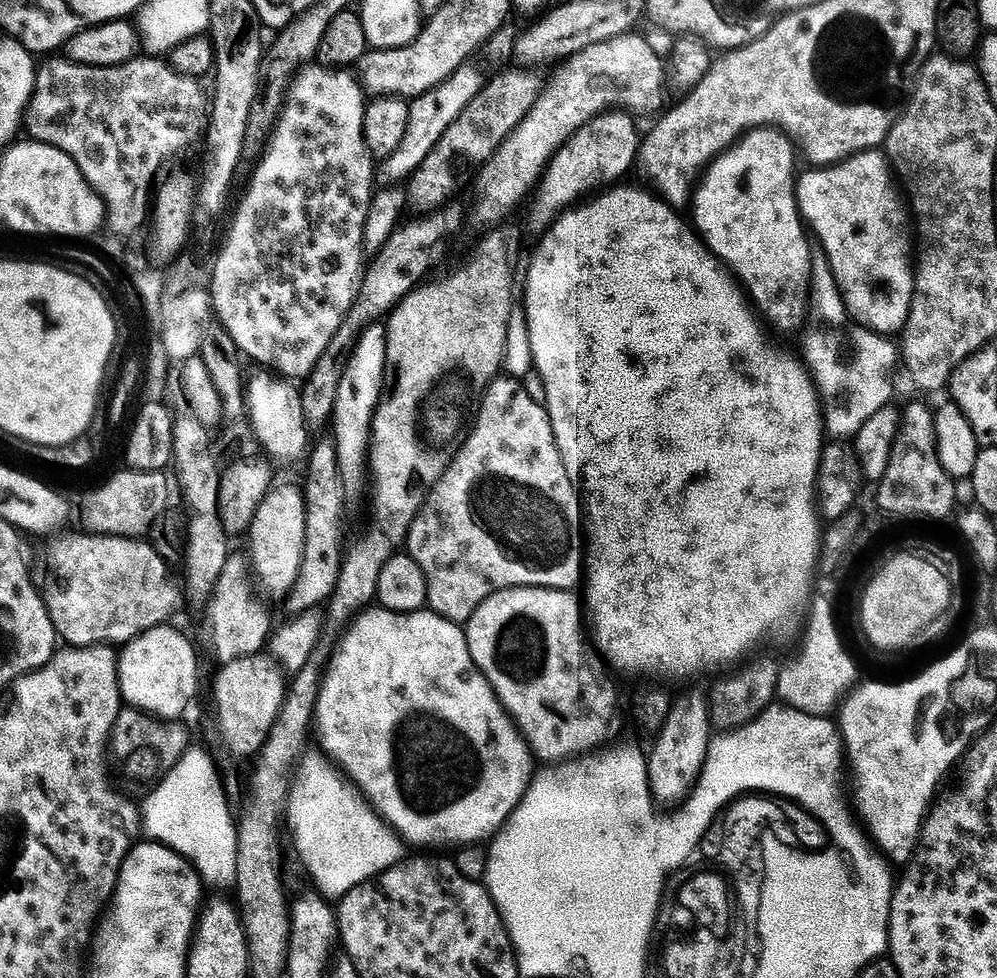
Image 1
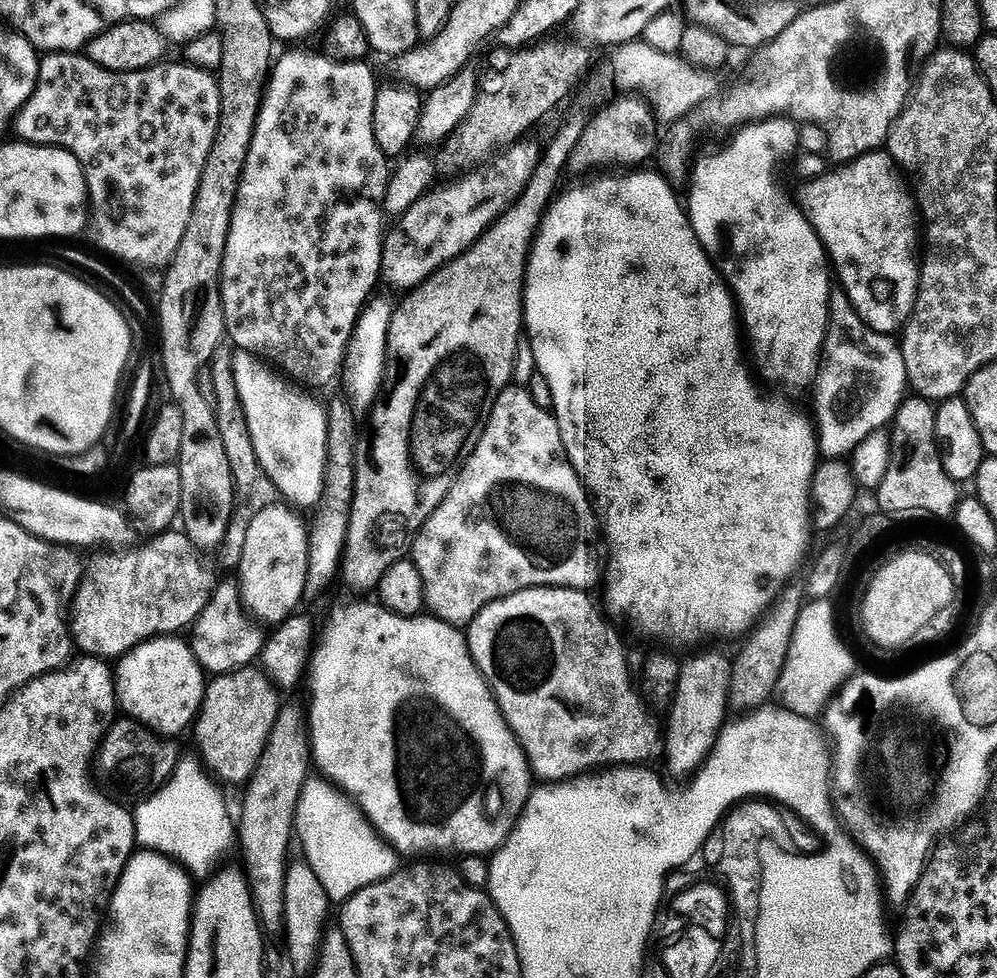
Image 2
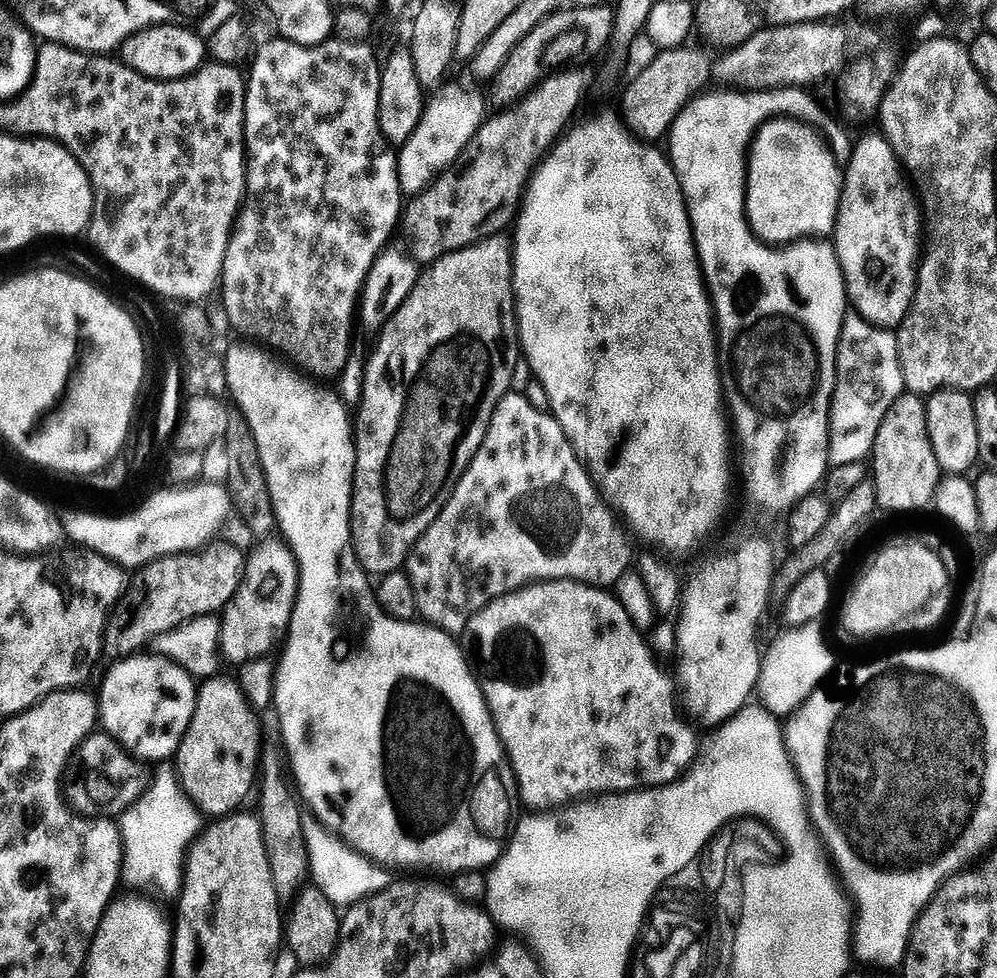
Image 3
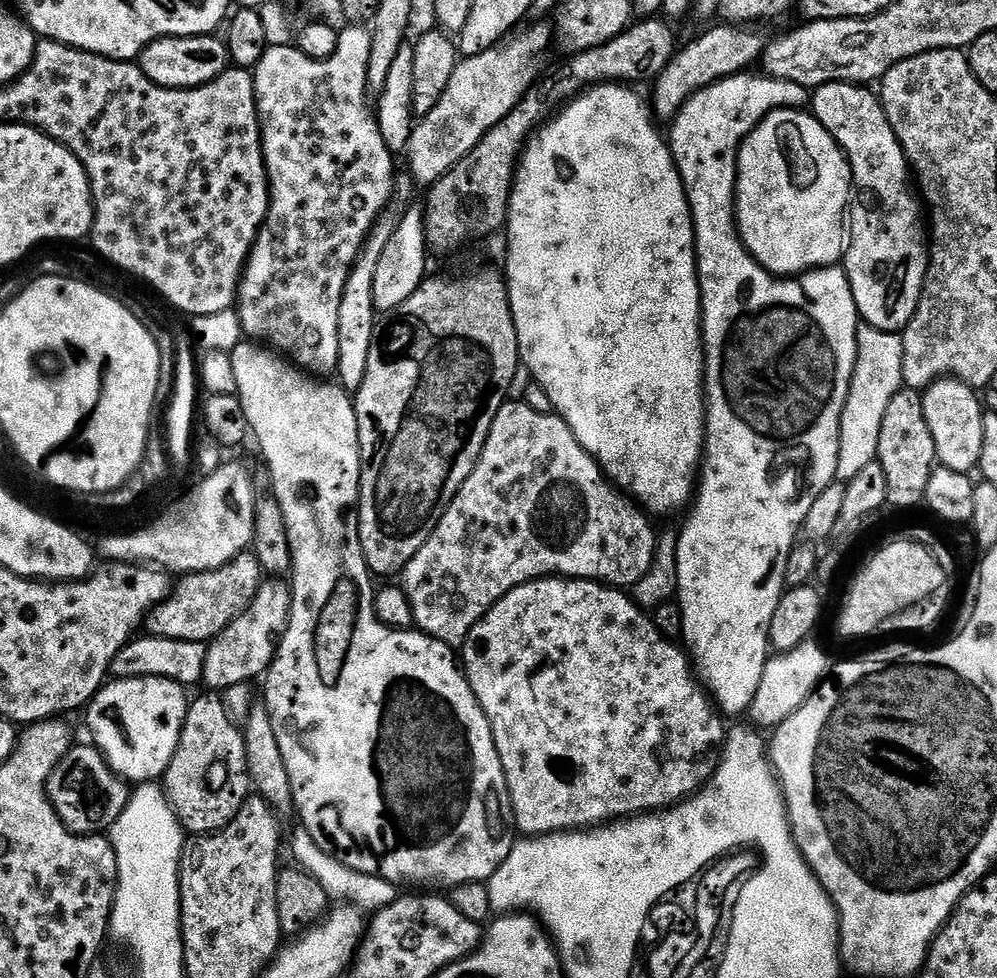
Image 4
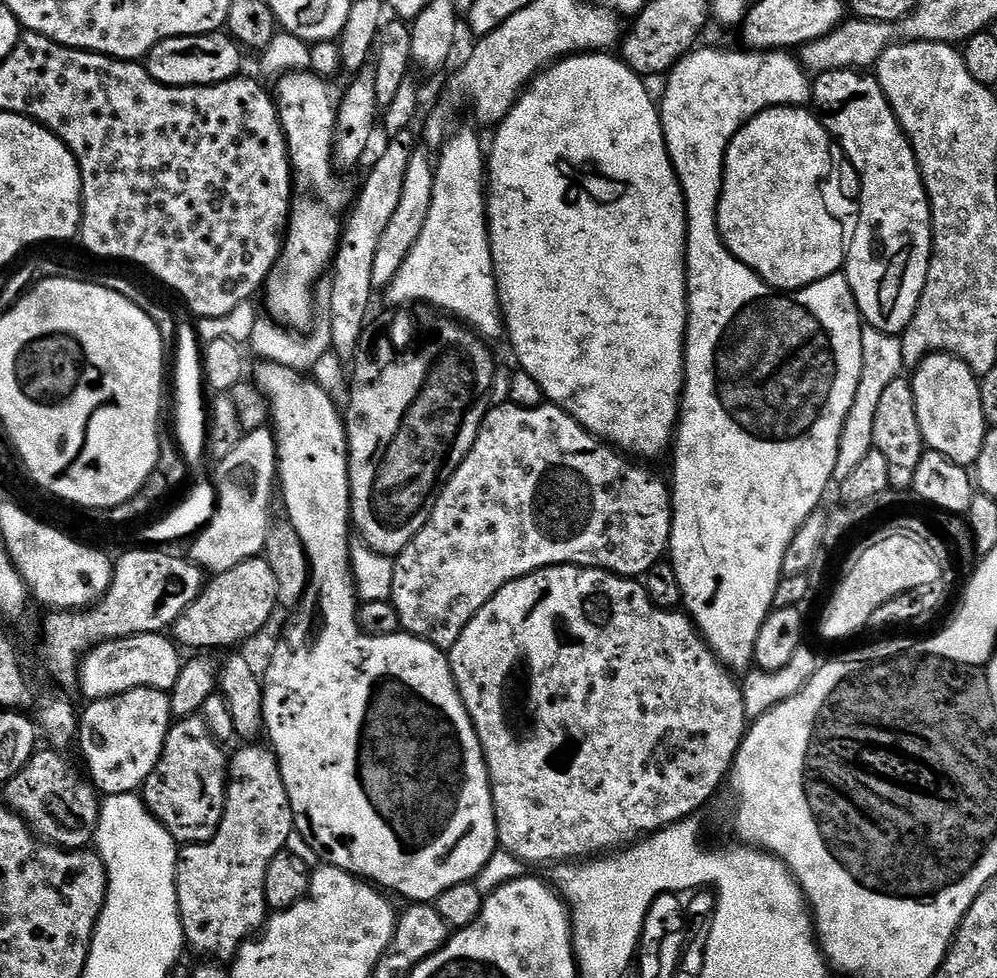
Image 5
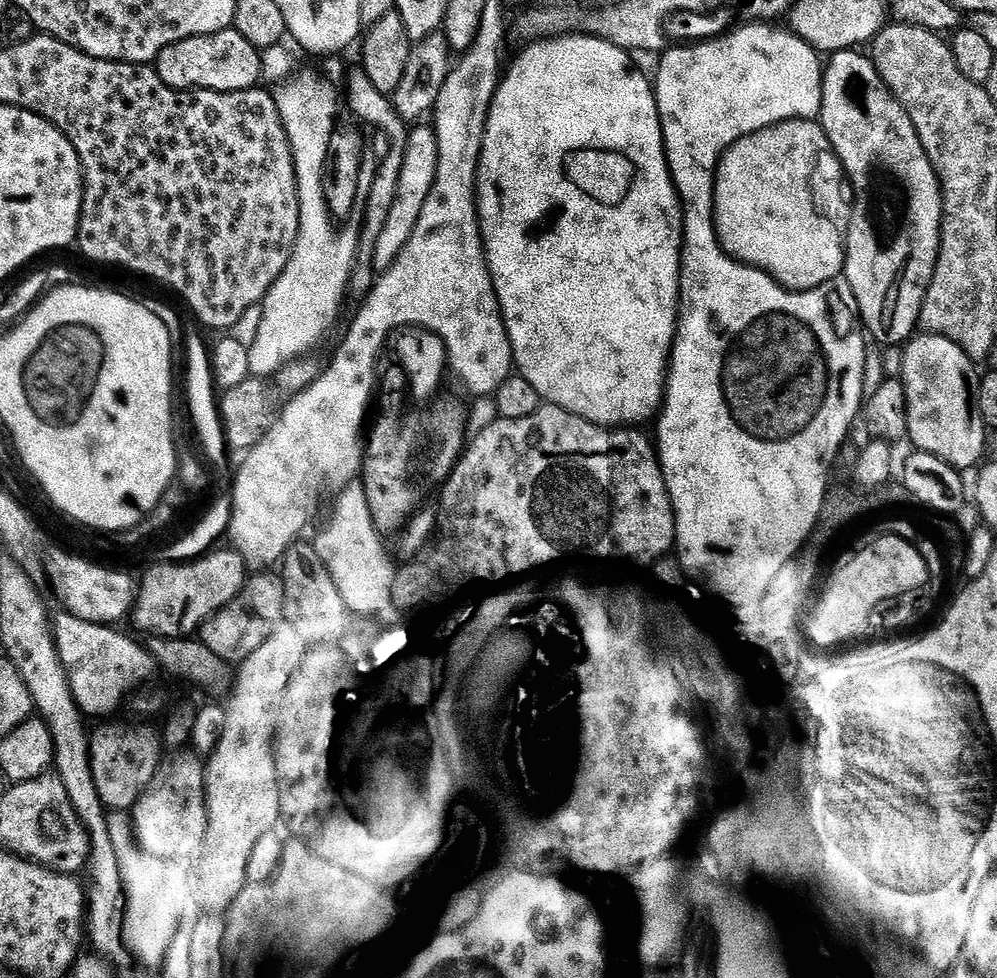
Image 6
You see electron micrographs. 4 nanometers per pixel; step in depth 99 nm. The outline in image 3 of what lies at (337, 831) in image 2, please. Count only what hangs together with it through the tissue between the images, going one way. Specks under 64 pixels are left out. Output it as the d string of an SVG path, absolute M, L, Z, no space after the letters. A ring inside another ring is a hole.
M304 820L304 842L308 847L308 867L315 887L335 906L351 906L368 896L386 890L390 883L389 873L381 865L360 855L355 848L325 828L319 820ZM388 875L388 876L387 876ZM316 879L316 880L314 880Z

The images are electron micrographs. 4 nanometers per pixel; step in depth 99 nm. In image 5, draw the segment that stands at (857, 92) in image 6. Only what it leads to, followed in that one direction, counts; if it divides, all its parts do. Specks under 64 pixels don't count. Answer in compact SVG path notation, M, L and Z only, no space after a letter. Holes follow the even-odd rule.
M834 68L815 77L810 100L824 127L838 141L839 151L860 176L860 217L857 230L848 242L846 275L856 305L867 327L877 328L891 336L900 336L908 329L920 304L926 286L926 274L932 257L932 208L920 177L920 167L890 102L875 75L855 68Z

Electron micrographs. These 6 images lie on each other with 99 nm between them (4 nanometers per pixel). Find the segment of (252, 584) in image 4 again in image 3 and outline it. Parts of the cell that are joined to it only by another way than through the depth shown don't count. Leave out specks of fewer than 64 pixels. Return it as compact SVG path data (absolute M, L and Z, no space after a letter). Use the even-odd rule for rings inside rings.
M213 542L198 552L164 556L139 569L133 580L131 577L122 604L122 608L128 611L128 620L109 623L104 630L103 655L107 659L109 656L109 661L135 656L158 637L181 628L199 616L216 616L228 608L243 581L246 556L234 545L220 543Z

